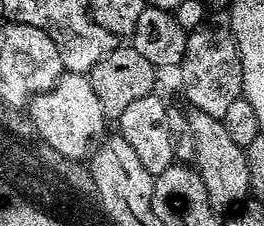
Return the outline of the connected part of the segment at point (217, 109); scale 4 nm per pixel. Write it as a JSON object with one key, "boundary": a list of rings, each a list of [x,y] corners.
{"boundary":[[[226,28],[192,29],[187,35],[187,50],[181,72],[187,97],[198,112],[222,119],[229,107],[243,96],[243,64],[234,36]]]}

